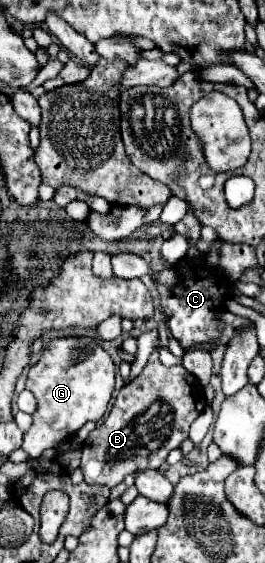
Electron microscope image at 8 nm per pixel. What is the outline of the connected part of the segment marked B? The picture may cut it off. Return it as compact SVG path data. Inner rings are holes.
M154 351L142 373L124 385L114 401L108 419L96 427L84 441L82 465L86 483L116 487L128 473L138 469L158 469L170 449L178 447L186 437L190 423L204 411L206 397L200 381L182 365L166 367Z

